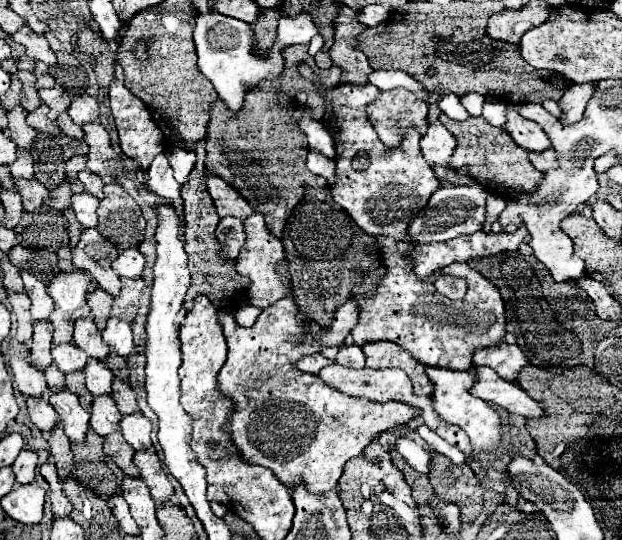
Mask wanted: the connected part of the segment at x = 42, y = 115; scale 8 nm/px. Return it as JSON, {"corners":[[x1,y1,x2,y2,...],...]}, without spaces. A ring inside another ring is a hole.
{"corners":[[40,105,38,109,34,109,32,113,28,113,26,117,26,123,30,127,34,127,36,131,48,131,48,133,60,133,58,125,54,121,48,119,48,107,46,105]]}

